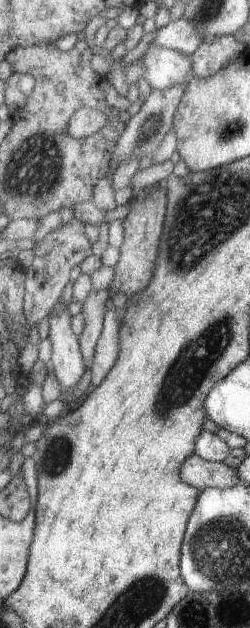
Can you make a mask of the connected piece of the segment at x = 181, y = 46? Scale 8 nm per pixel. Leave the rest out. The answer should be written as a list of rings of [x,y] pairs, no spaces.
[[[187,19],[171,20],[165,27],[153,33],[151,47],[158,45],[163,49],[174,49],[175,51],[191,55],[198,45],[204,40],[201,33],[197,31],[194,21]]]

